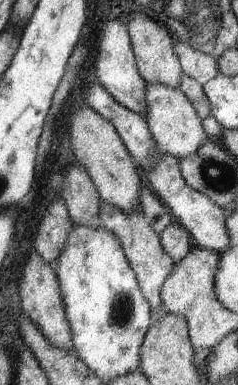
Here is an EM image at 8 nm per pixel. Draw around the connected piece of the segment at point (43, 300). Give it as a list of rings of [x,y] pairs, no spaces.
[[[37,251],[27,254],[23,266],[23,274],[19,280],[19,296],[22,300],[24,314],[32,320],[32,323],[47,337],[47,340],[58,349],[67,349],[75,353],[71,340],[71,331],[67,324],[63,308],[62,294],[54,268],[48,265]]]

